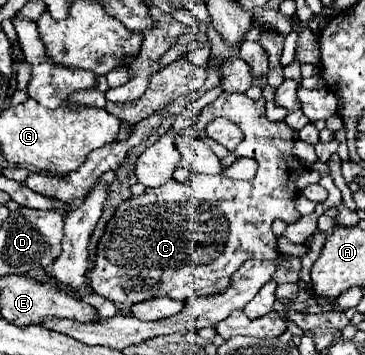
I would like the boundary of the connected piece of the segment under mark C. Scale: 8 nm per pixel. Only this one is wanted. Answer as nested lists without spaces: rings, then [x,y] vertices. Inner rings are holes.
[[[220,94],[212,104],[200,110],[194,128],[198,136],[210,146],[210,150],[220,158],[222,166],[232,166],[238,158],[254,158],[258,162],[258,172],[248,182],[236,182],[224,174],[204,176],[194,174],[188,184],[180,182],[166,182],[160,188],[146,190],[138,198],[130,198],[122,202],[108,222],[104,236],[98,244],[96,266],[88,272],[90,286],[96,294],[112,300],[118,306],[132,306],[136,302],[144,302],[150,298],[168,296],[172,300],[190,300],[196,296],[212,296],[228,288],[232,274],[250,258],[258,260],[276,260],[276,236],[272,232],[272,222],[276,218],[292,224],[300,218],[294,204],[298,198],[298,176],[306,170],[302,162],[298,162],[292,154],[292,146],[296,142],[294,130],[290,130],[284,122],[268,122],[264,114],[264,98],[250,100],[246,94]],[[214,118],[228,118],[240,126],[244,132],[244,142],[236,146],[236,150],[226,150],[218,142],[210,140],[204,132],[206,124]]]

